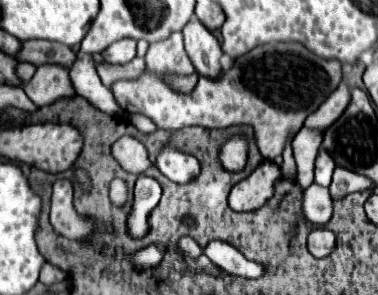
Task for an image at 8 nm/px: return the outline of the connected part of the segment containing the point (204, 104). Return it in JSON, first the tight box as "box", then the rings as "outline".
{"box":[112,32,342,162],"outline":[[[174,32],[170,38],[156,42],[156,44],[150,44],[150,48],[146,52],[146,72],[142,76],[138,76],[136,80],[115,82],[112,86],[112,94],[124,112],[144,114],[158,128],[166,128],[166,130],[180,130],[184,126],[202,126],[202,128],[212,130],[212,128],[228,128],[234,124],[248,124],[254,128],[254,138],[256,138],[256,146],[258,146],[260,154],[270,162],[282,154],[284,146],[302,128],[306,116],[312,114],[336,90],[336,86],[342,80],[342,64],[340,62],[324,60],[296,42],[270,42],[270,44],[256,46],[246,56],[234,60],[232,68],[228,72],[222,72],[222,76],[218,80],[210,80],[210,78],[200,76],[190,94],[176,92],[168,82],[164,82],[164,74],[188,76],[194,72],[196,70],[194,70],[190,58],[186,56],[186,50],[184,50],[182,32]]]}

